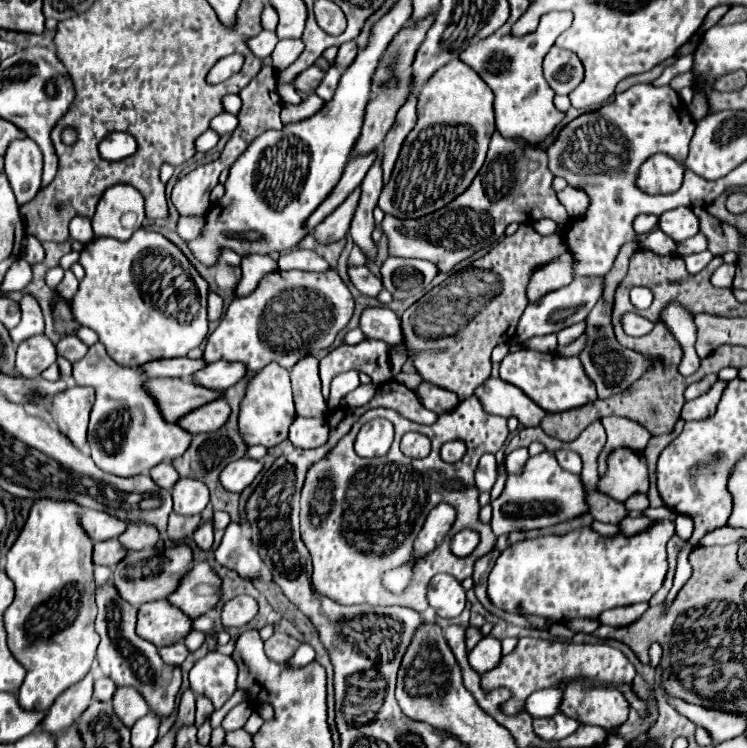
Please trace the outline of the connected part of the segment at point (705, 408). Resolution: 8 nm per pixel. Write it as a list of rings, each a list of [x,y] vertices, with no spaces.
[[[718,379],[708,393],[704,393],[692,401],[686,401],[682,407],[682,419],[684,421],[700,421],[700,419],[708,419],[710,415],[714,415],[716,405],[722,395],[722,389],[724,389],[724,381]]]

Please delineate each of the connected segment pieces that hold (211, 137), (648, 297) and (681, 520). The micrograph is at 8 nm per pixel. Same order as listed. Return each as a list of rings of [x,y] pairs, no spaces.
[[[208,129],[206,133],[202,133],[198,139],[196,139],[196,151],[210,151],[216,143],[218,143],[218,135],[212,131],[212,129]]]
[[[633,287],[630,291],[630,300],[637,310],[648,308],[653,300],[653,294],[648,288]]]
[[[678,515],[674,523],[676,523],[676,535],[678,535],[680,539],[688,541],[690,535],[692,535],[692,519],[686,517],[686,515]]]

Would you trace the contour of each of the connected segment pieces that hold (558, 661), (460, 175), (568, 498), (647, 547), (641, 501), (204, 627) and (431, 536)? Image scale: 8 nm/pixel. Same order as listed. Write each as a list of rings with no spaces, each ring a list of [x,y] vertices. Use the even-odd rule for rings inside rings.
[[[524,637],[518,639],[518,645],[512,653],[502,655],[498,665],[482,675],[482,689],[486,693],[508,687],[512,691],[512,699],[502,705],[506,715],[518,715],[524,707],[524,701],[540,689],[556,687],[564,691],[562,711],[566,717],[578,719],[586,725],[600,725],[606,731],[622,725],[628,717],[628,701],[624,693],[614,685],[630,685],[636,677],[634,665],[624,657],[622,651],[600,643],[564,643],[564,641],[546,641]]]
[[[460,59],[444,65],[420,91],[418,123],[404,139],[378,207],[394,217],[410,219],[442,209],[480,171],[494,127],[490,87]]]
[[[542,451],[540,455],[530,457],[520,475],[510,475],[502,495],[494,499],[490,505],[492,505],[490,527],[494,535],[510,533],[512,529],[548,527],[588,511],[584,503],[584,487],[580,475],[572,475],[560,469],[556,455],[550,451]]]
[[[654,521],[648,529],[628,537],[616,533],[604,537],[592,529],[574,529],[564,535],[540,536],[525,539],[510,545],[500,553],[496,565],[488,575],[488,597],[494,607],[516,613],[516,615],[536,615],[556,623],[568,623],[572,619],[598,619],[602,611],[646,603],[660,589],[664,575],[668,571],[666,563],[666,543],[674,535],[672,521]]]
[[[634,493],[634,495],[630,495],[630,497],[624,501],[624,507],[626,507],[628,511],[642,511],[644,507],[648,507],[648,499],[646,499],[644,493]]]
[[[202,615],[202,617],[192,619],[192,627],[198,629],[198,631],[204,631],[204,633],[210,633],[212,625],[214,625],[214,617],[212,615]]]
[[[440,503],[438,507],[434,507],[422,527],[422,531],[418,533],[418,537],[414,539],[414,549],[412,549],[412,559],[420,559],[426,553],[434,551],[442,539],[446,537],[446,533],[450,531],[452,523],[454,523],[456,511],[448,505],[448,503]]]

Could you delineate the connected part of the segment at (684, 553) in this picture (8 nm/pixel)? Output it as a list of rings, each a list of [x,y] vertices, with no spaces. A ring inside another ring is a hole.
[[[684,545],[684,547],[680,549],[680,553],[678,553],[678,565],[676,565],[674,583],[672,583],[672,589],[670,589],[670,593],[668,593],[666,601],[664,601],[664,606],[668,606],[672,603],[672,599],[674,599],[676,593],[680,591],[682,583],[688,581],[688,577],[690,577],[690,573],[692,573],[692,567],[690,567],[690,563],[688,563],[688,555],[690,555],[690,551],[692,551],[692,547],[690,547],[690,545]]]

